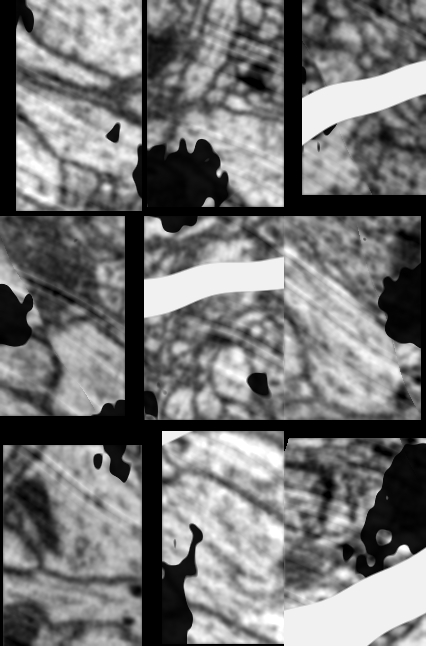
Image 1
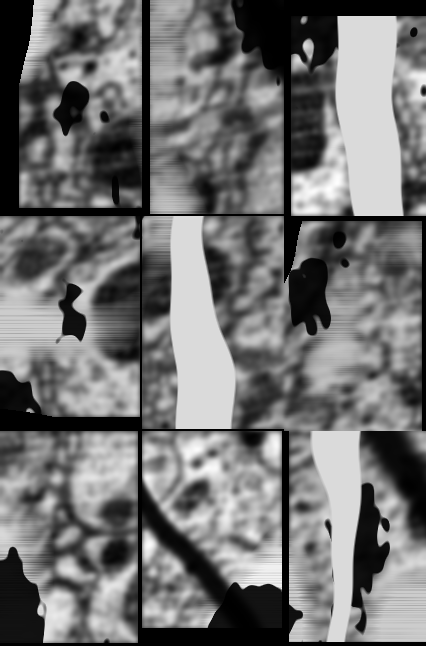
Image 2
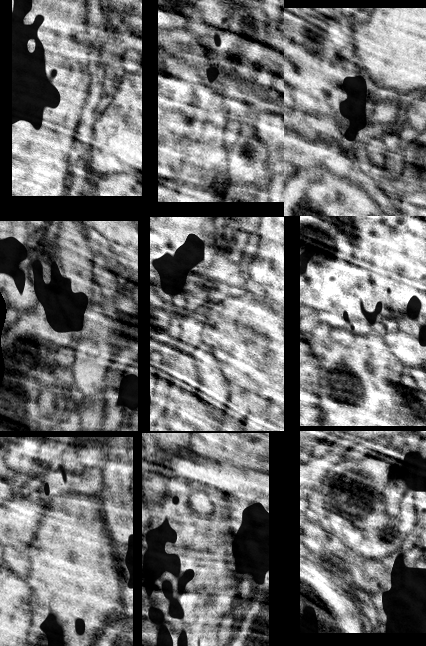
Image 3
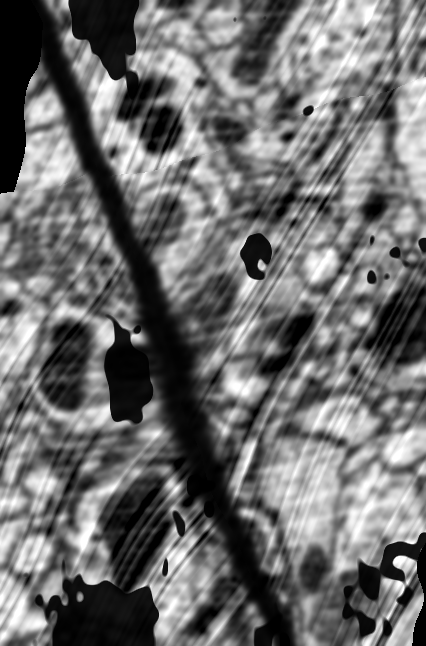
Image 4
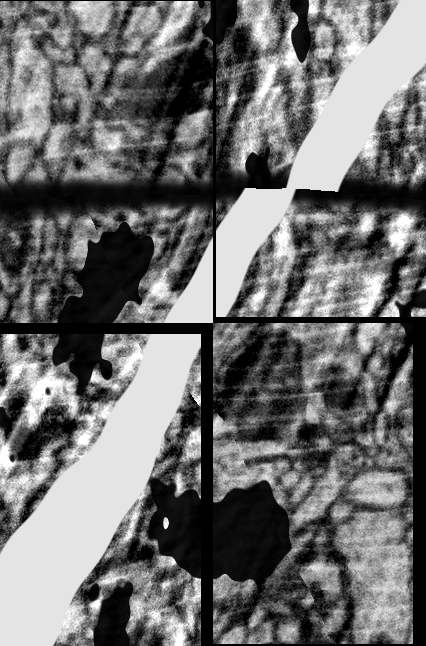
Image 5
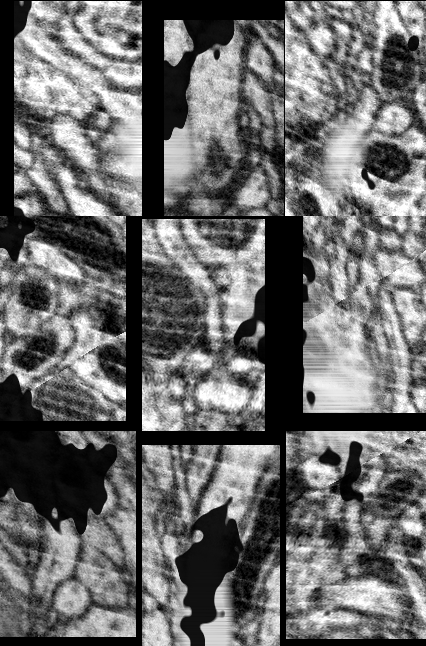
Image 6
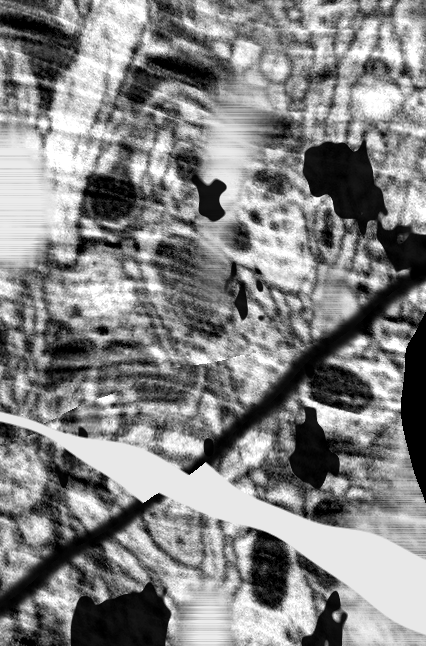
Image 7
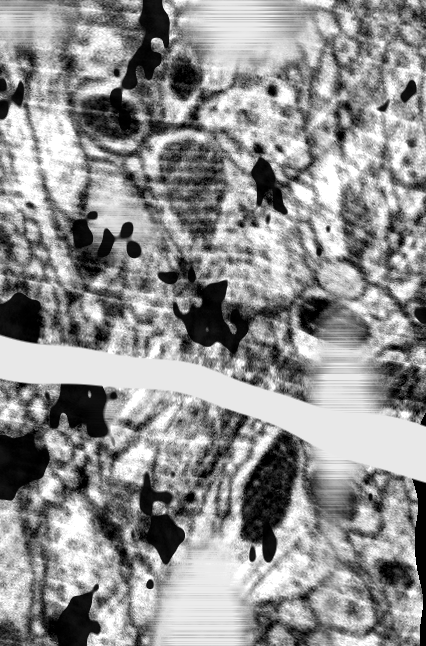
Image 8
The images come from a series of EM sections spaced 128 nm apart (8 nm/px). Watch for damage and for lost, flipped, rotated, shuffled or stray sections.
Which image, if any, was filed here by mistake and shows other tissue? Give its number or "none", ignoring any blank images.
1

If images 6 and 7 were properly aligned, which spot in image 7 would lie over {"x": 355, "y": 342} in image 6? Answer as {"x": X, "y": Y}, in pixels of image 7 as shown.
{"x": 295, "y": 224}

